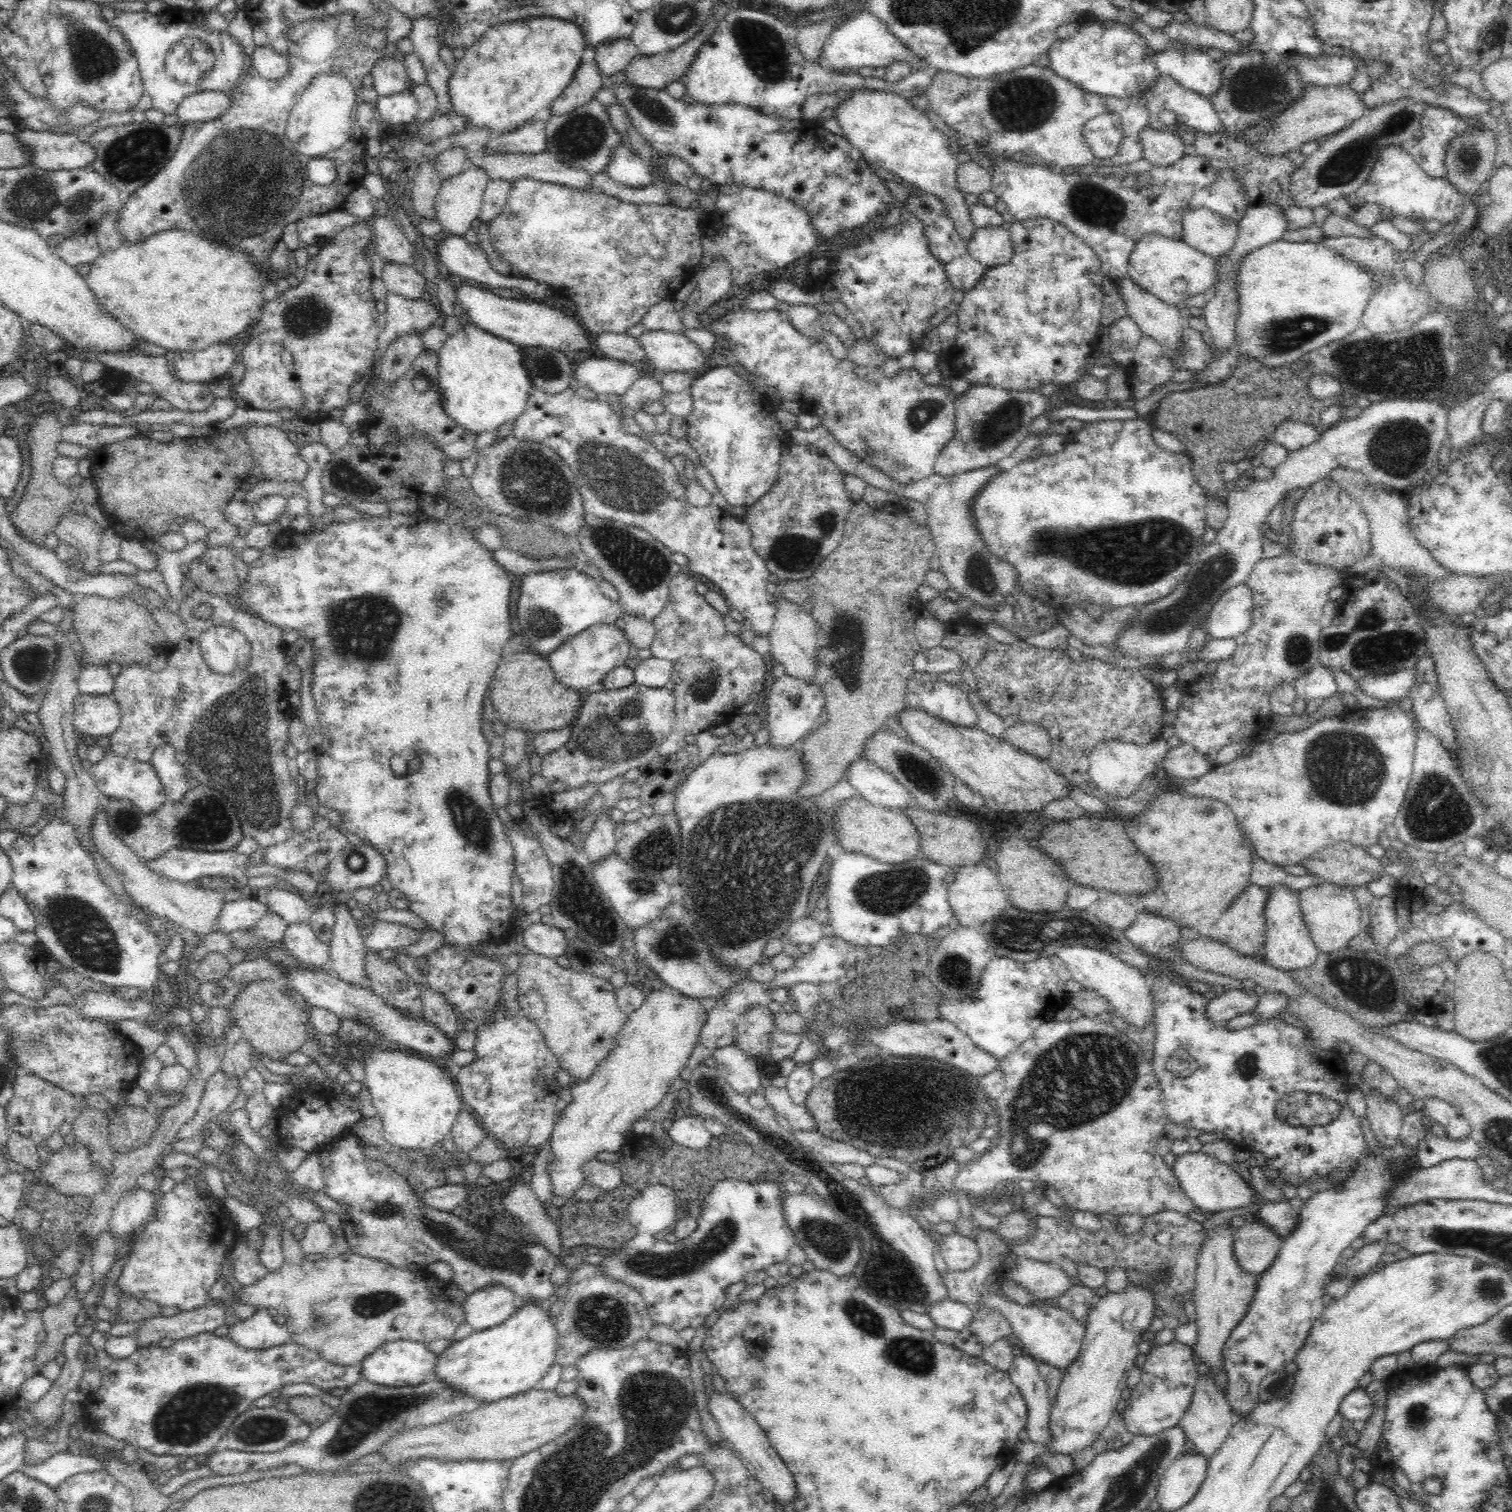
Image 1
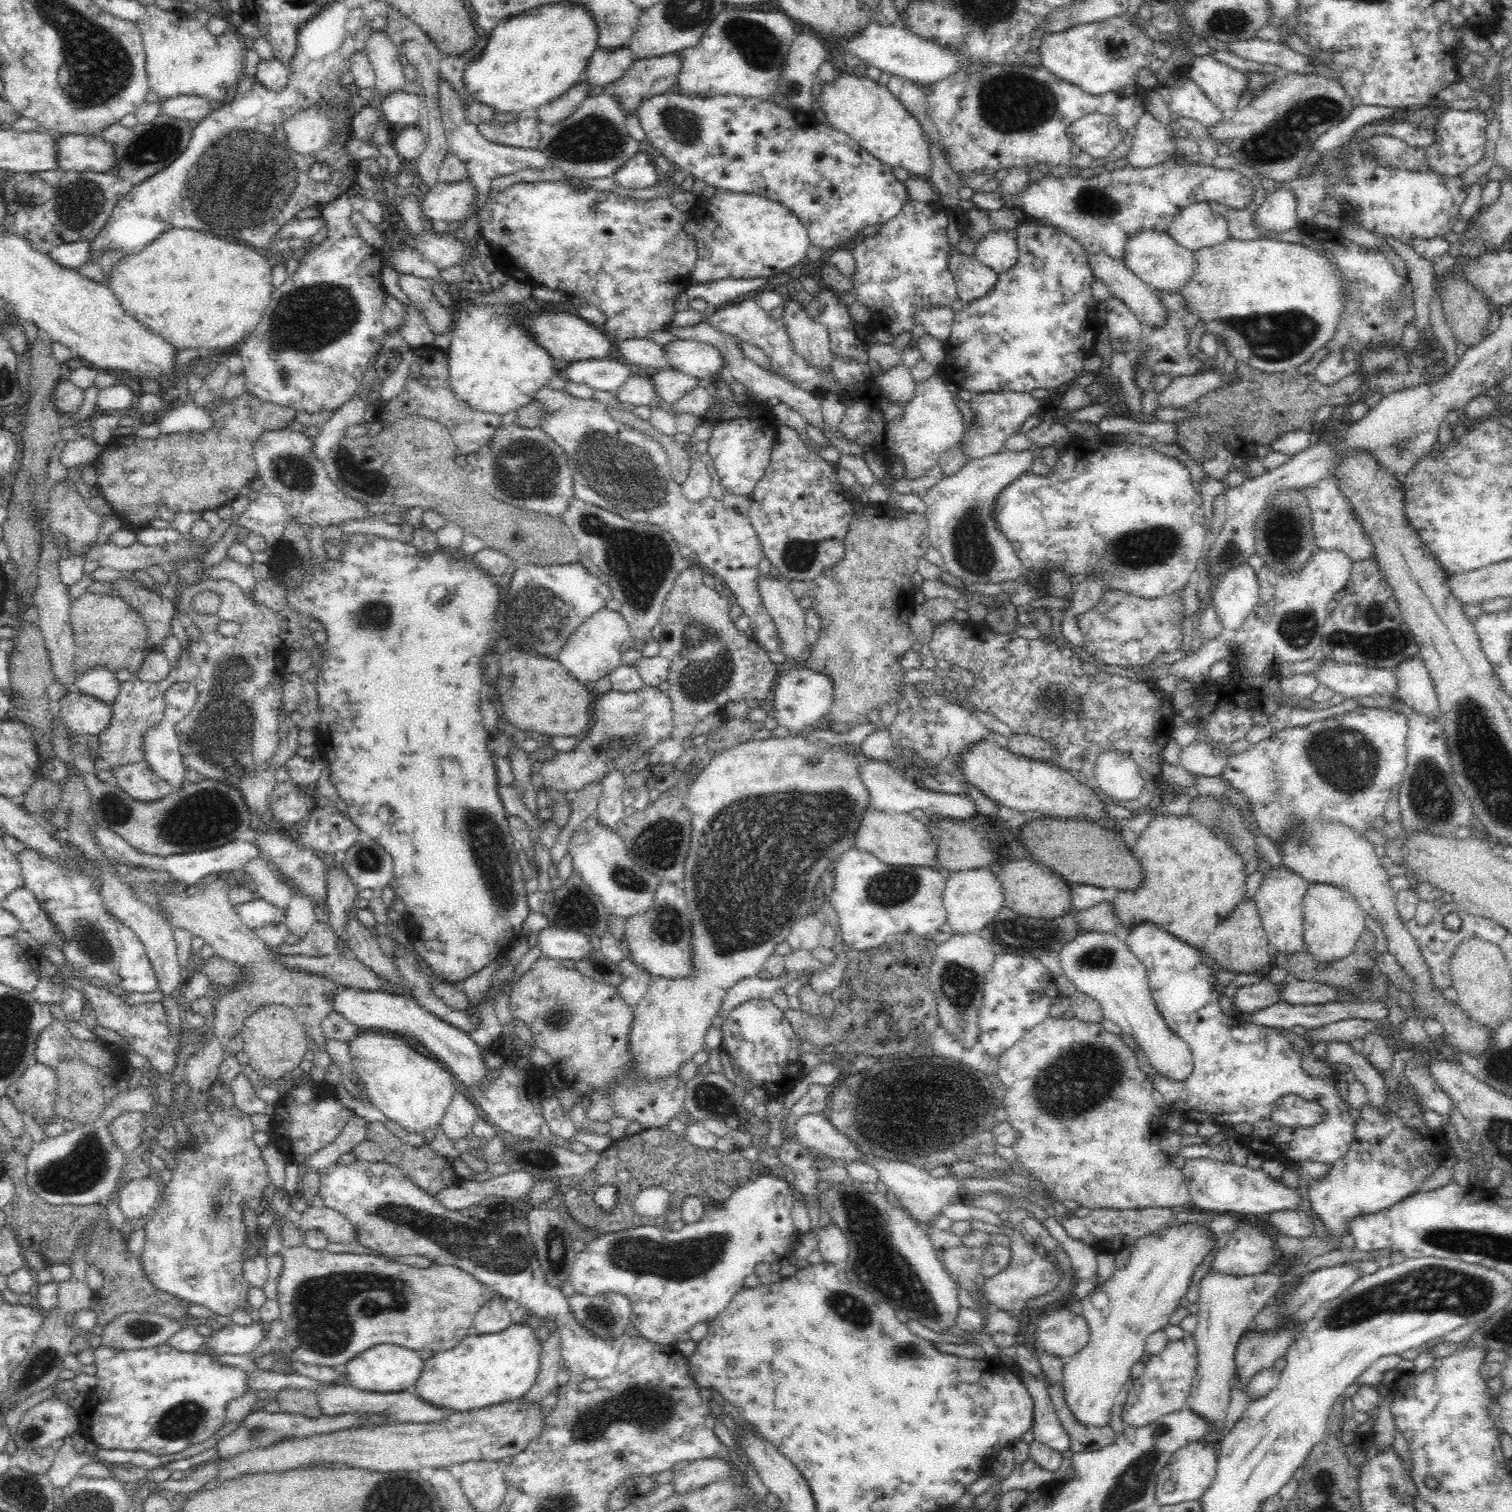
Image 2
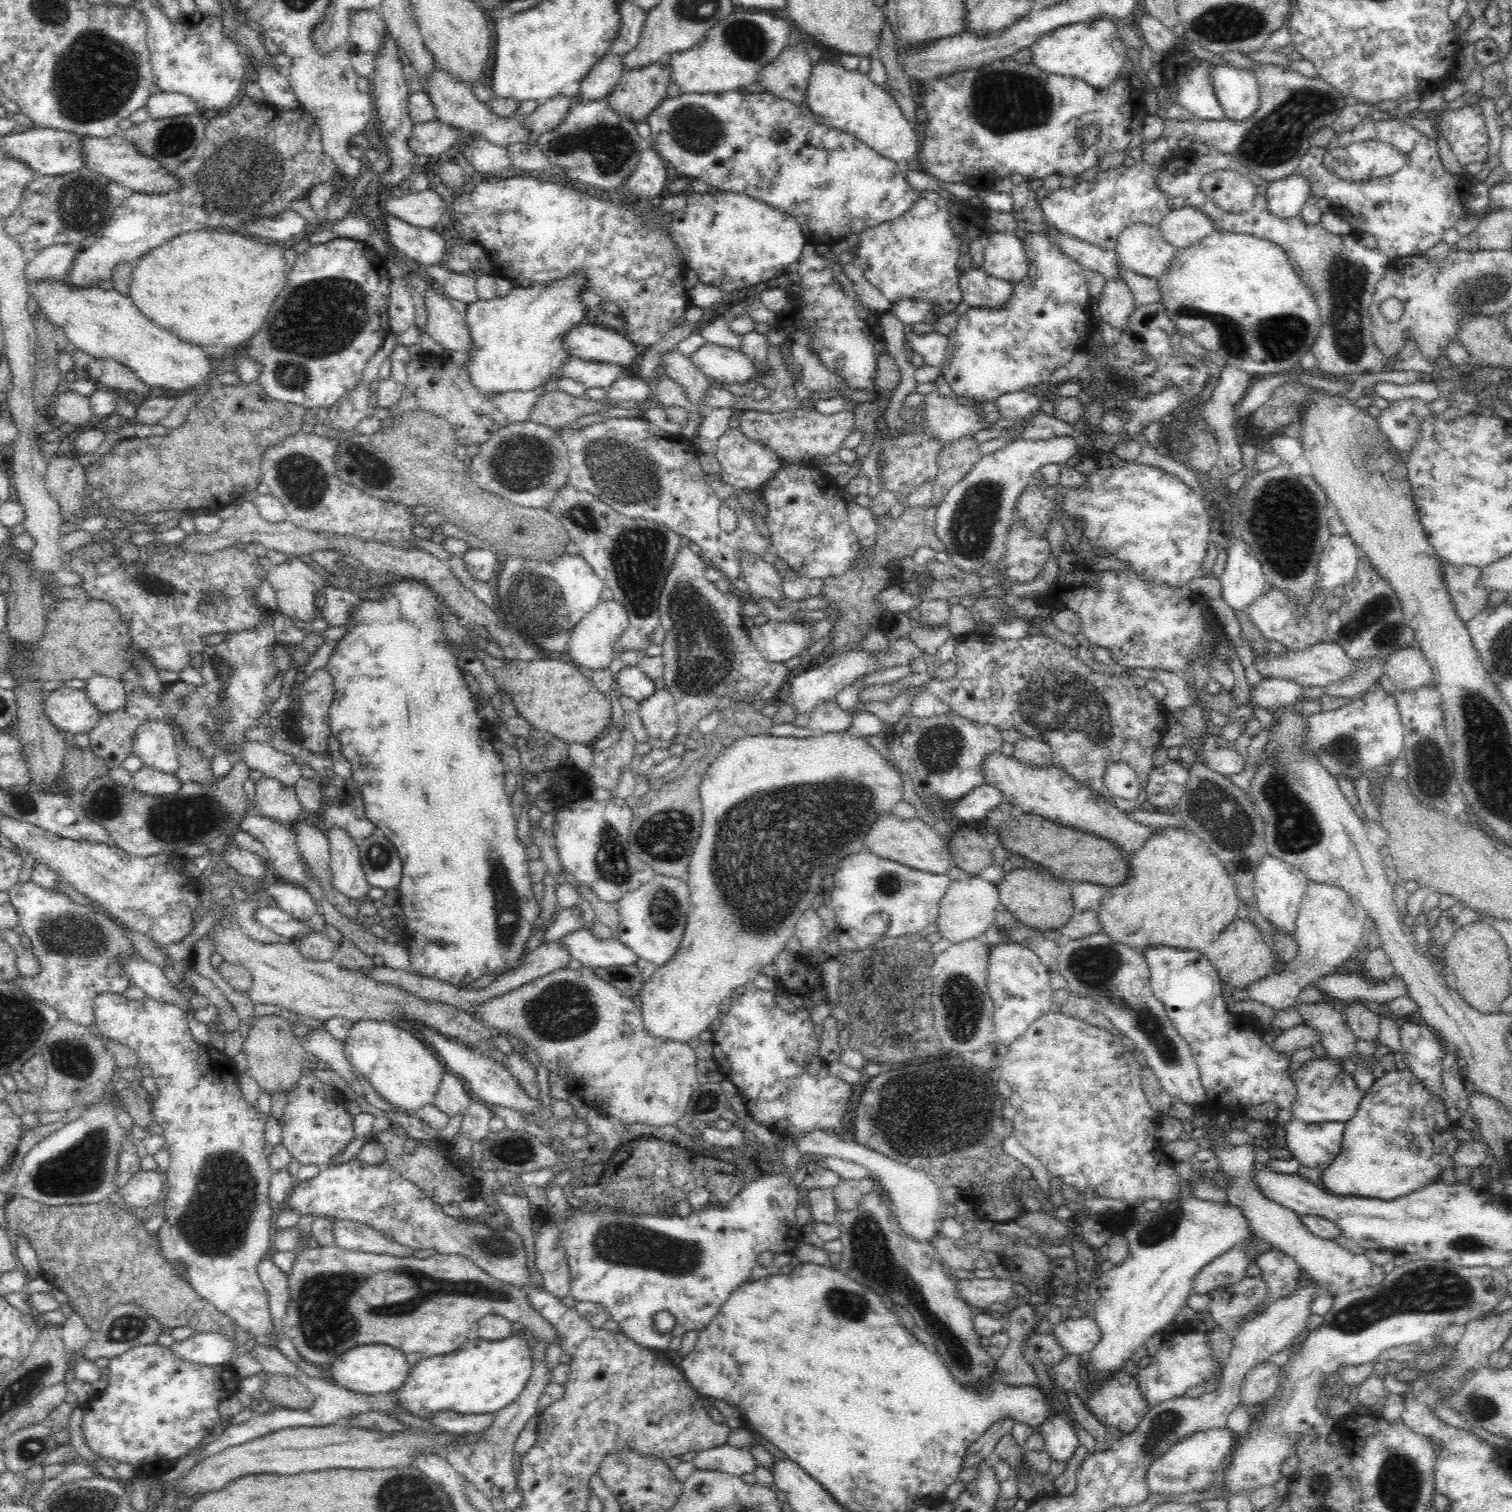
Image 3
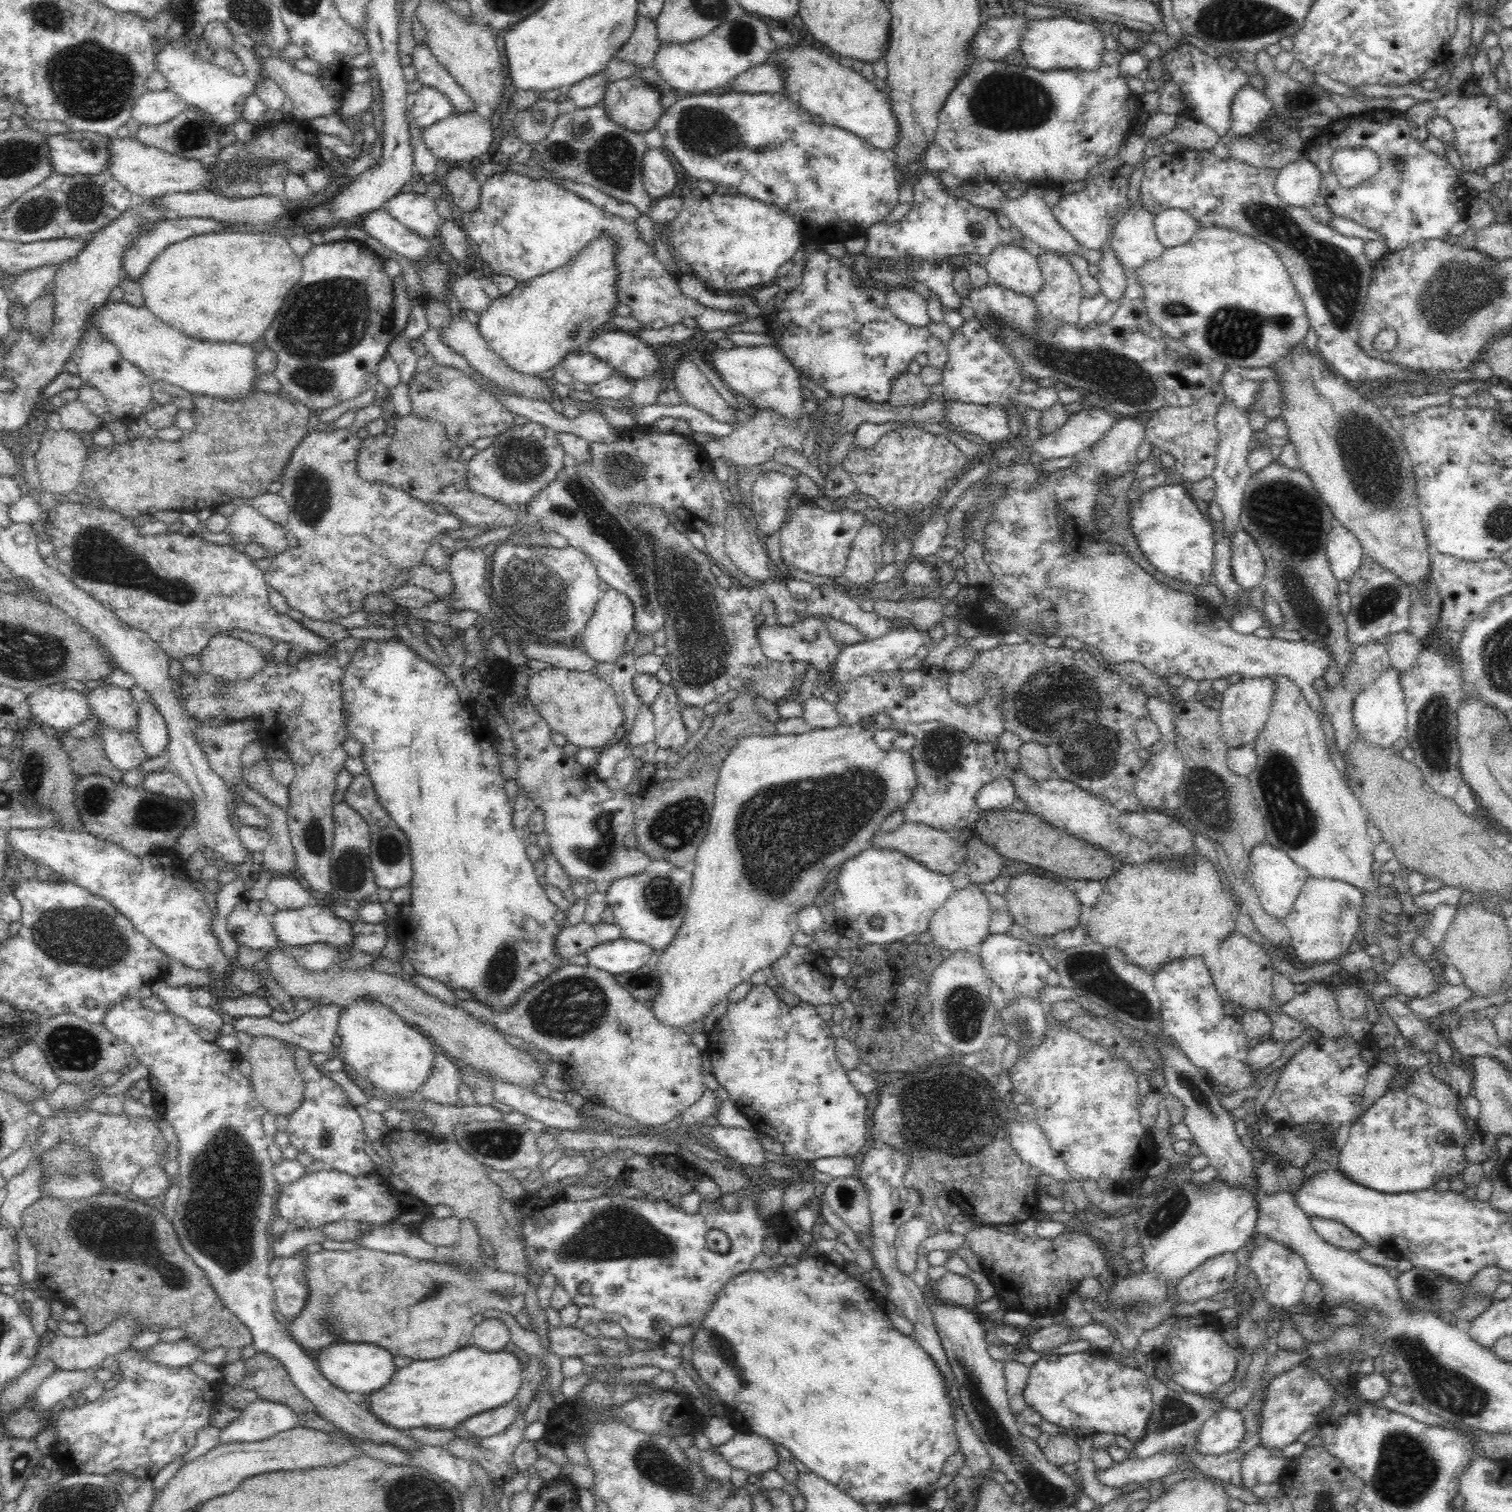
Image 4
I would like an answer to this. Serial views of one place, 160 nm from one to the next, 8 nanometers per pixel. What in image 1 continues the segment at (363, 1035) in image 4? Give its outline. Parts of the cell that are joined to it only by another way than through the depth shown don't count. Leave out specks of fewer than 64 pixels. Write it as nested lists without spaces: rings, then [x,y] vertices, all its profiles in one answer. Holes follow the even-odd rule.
[[[370,1050],[364,1054],[365,1082],[368,1084],[372,1103],[377,1115],[381,1118],[383,1136],[388,1143],[401,1149],[430,1150],[452,1134],[452,1126],[460,1118],[464,1103],[460,1098],[458,1087],[454,1086],[446,1069],[436,1066],[434,1062],[426,1062],[422,1058],[402,1052],[384,1052]]]

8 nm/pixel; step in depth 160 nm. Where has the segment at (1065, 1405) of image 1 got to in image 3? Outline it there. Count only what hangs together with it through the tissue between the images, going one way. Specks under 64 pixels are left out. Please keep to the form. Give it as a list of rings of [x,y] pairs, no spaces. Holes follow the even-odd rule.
[[[1193,1196],[1180,1197],[1178,1201],[1164,1203],[1159,1210],[1144,1213],[1144,1218],[1132,1224],[1122,1234],[1129,1246],[1128,1256],[1119,1265],[1103,1275],[1094,1277],[1085,1285],[1088,1295],[1088,1308],[1094,1311],[1094,1321],[1101,1332],[1100,1341],[1082,1357],[1082,1383],[1088,1393],[1098,1383],[1103,1383],[1114,1373],[1119,1373],[1130,1357],[1145,1345],[1156,1332],[1162,1332],[1171,1326],[1172,1320],[1185,1305],[1188,1295],[1193,1293],[1193,1280],[1209,1262],[1230,1250],[1235,1244],[1245,1242],[1251,1228],[1244,1213],[1236,1206],[1206,1202]]]

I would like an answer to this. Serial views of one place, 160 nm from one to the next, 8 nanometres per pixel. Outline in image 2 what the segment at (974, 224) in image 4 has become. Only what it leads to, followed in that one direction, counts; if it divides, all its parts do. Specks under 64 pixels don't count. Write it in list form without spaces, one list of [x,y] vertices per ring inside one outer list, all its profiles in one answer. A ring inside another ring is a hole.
[[[908,200],[900,212],[892,220],[880,225],[880,230],[874,236],[865,237],[852,250],[855,262],[853,274],[849,280],[854,289],[855,299],[865,306],[872,316],[884,320],[876,323],[876,329],[889,334],[912,332],[915,328],[915,316],[919,310],[932,307],[949,306],[959,298],[956,283],[948,266],[949,239],[946,232],[948,217],[946,212],[938,212],[934,206],[925,202]]]

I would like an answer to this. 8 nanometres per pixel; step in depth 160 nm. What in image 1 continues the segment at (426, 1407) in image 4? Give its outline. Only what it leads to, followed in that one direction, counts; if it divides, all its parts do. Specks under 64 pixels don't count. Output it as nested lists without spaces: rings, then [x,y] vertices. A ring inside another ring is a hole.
[[[538,1302],[526,1303],[496,1326],[474,1331],[464,1340],[453,1342],[438,1355],[433,1377],[441,1378],[452,1388],[486,1403],[496,1402],[524,1391],[535,1384],[555,1363],[558,1331],[554,1317]]]

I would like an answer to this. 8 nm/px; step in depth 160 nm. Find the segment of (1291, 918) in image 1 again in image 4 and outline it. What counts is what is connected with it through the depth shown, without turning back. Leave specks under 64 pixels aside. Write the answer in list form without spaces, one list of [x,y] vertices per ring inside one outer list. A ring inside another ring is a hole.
[[[1267,841],[1254,845],[1251,850],[1249,867],[1260,904],[1267,915],[1284,920],[1291,913],[1298,893],[1310,876],[1306,869],[1296,865],[1283,850],[1275,849]]]

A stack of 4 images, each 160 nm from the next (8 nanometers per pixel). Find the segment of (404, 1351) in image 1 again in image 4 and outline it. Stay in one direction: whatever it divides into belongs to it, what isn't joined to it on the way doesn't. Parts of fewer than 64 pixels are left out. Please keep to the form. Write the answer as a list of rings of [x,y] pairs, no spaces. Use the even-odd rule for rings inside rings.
[[[350,1342],[344,1344],[332,1344],[318,1352],[318,1362],[322,1374],[334,1386],[344,1392],[359,1392],[369,1395],[384,1388],[398,1370],[394,1363],[394,1356],[382,1346],[366,1343]]]

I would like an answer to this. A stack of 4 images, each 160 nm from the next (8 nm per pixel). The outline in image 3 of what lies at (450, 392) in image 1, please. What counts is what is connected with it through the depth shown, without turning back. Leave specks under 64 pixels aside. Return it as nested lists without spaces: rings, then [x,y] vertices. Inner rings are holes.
[[[572,273],[570,277],[554,281],[551,285],[513,286],[503,297],[490,300],[479,298],[466,305],[464,319],[472,346],[465,352],[467,357],[462,367],[467,370],[471,386],[489,397],[493,394],[531,391],[548,382],[568,358],[562,345],[564,334],[572,330],[572,326],[580,324],[587,314],[588,308],[578,297],[578,292],[586,289],[584,273]]]

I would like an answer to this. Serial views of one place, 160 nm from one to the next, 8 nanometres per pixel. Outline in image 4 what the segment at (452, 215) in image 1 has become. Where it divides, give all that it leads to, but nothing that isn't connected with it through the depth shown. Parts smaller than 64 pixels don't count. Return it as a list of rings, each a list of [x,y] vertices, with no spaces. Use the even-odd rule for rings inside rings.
[[[400,191],[386,201],[386,208],[398,222],[426,239],[432,240],[439,230],[441,218],[435,199],[427,194]]]

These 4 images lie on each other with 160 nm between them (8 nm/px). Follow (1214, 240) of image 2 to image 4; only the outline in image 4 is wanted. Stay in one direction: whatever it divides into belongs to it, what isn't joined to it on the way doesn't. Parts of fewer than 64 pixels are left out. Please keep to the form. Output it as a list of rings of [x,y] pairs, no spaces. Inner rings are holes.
[[[1166,209],[1155,213],[1153,226],[1166,249],[1188,243],[1201,229],[1199,222],[1184,209]]]

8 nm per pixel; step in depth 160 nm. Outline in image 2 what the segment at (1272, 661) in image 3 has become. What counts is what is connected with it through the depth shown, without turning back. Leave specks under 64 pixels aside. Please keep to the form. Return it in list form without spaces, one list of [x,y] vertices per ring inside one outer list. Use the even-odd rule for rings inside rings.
[[[1325,659],[1316,669],[1315,677],[1320,685],[1326,685],[1343,694],[1346,698],[1384,695],[1394,697],[1397,694],[1396,669],[1370,668],[1354,663],[1338,663]]]

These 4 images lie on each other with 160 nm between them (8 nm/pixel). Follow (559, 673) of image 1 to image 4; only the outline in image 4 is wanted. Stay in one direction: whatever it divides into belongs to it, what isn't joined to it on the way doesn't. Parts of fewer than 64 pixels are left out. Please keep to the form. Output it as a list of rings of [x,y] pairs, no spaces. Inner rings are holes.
[[[612,589],[602,593],[594,615],[588,620],[584,630],[581,631],[582,644],[589,658],[592,658],[592,661],[596,663],[615,662],[623,654],[626,636],[632,632],[633,625],[633,607],[626,594],[621,594]]]

